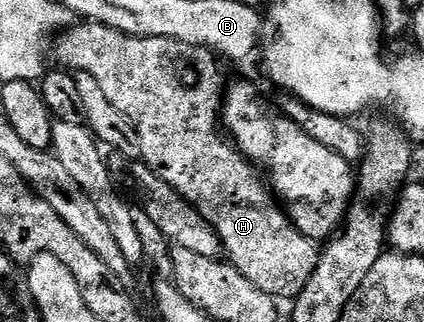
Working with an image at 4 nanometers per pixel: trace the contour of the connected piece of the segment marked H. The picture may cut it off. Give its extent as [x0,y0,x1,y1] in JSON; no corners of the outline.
[56,20,318,300]

